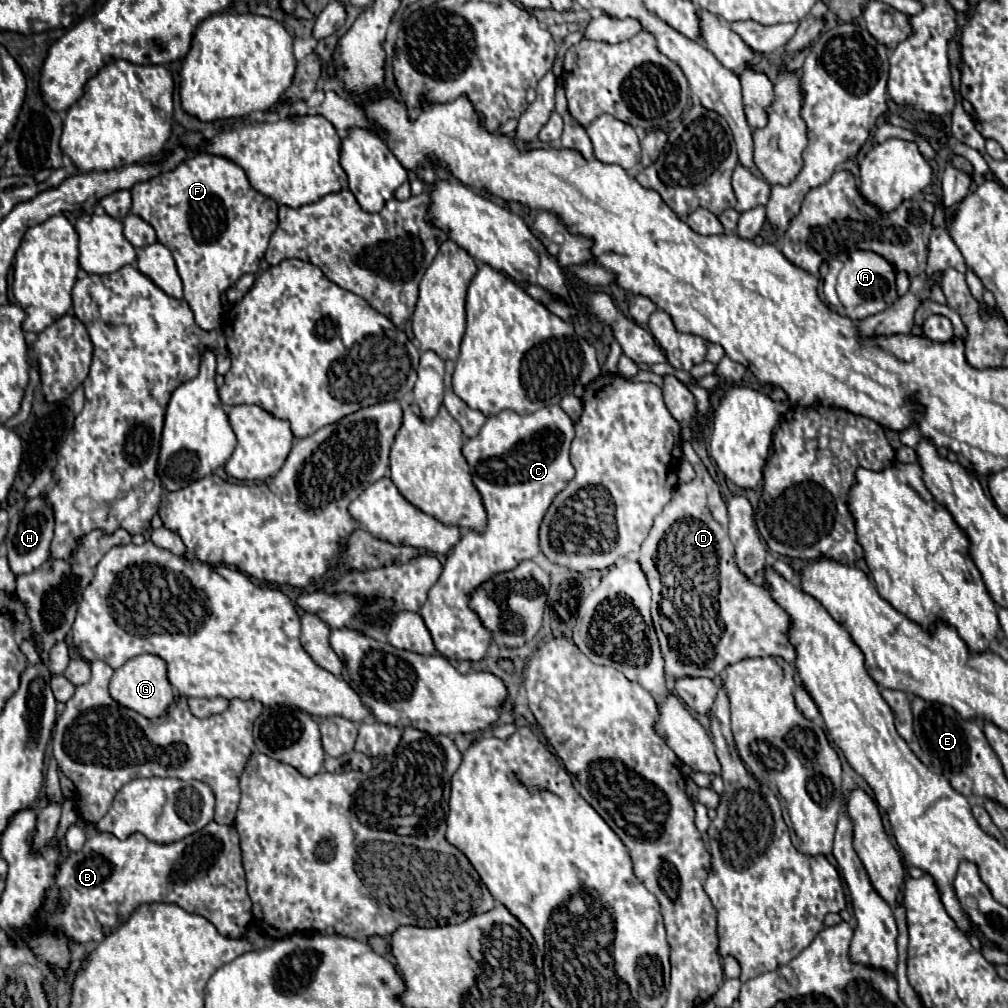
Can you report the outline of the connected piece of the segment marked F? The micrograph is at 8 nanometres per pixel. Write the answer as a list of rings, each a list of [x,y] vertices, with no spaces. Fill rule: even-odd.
[[[206,152],[190,156],[176,170],[136,184],[130,192],[132,212],[152,224],[158,242],[172,252],[178,266],[178,274],[184,282],[184,298],[196,314],[196,324],[202,330],[218,328],[222,324],[222,308],[218,308],[220,292],[228,290],[244,274],[258,270],[260,260],[264,258],[264,252],[268,248],[268,240],[278,226],[278,204],[260,192],[256,200],[256,190],[250,186],[246,172],[240,166]]]

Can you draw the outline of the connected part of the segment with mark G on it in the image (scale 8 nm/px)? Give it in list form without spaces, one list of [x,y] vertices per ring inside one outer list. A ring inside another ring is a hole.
[[[140,654],[128,660],[122,668],[114,670],[114,676],[110,680],[110,696],[124,708],[130,708],[146,718],[158,718],[160,714],[166,712],[168,704],[174,700],[172,686],[166,678],[164,660],[152,654]]]

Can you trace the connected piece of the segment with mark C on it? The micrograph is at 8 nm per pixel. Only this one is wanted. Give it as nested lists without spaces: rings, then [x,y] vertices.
[[[546,406],[526,416],[502,410],[486,420],[476,438],[464,442],[462,454],[488,512],[488,524],[480,534],[468,528],[462,530],[460,544],[446,558],[440,578],[428,590],[428,600],[420,608],[434,646],[444,658],[452,662],[478,662],[486,658],[494,642],[492,632],[484,626],[478,612],[468,606],[470,596],[480,584],[496,574],[514,570],[520,562],[540,552],[540,522],[554,496],[574,478],[574,466],[568,456],[572,438],[574,422],[570,416],[560,406]]]

